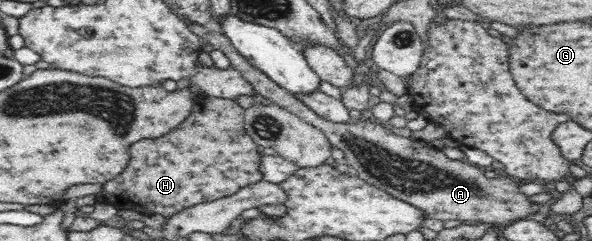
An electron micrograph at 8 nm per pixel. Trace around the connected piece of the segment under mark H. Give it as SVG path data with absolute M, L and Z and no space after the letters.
M207 97L201 104L195 104L193 116L189 115L177 128L160 139L142 140L132 146L132 161L113 180L104 185L106 193L97 196L98 201L107 202L119 209L128 209L143 215L160 214L169 217L183 208L200 203L209 203L232 196L261 180L257 169L257 144L244 128L244 109L234 100Z

